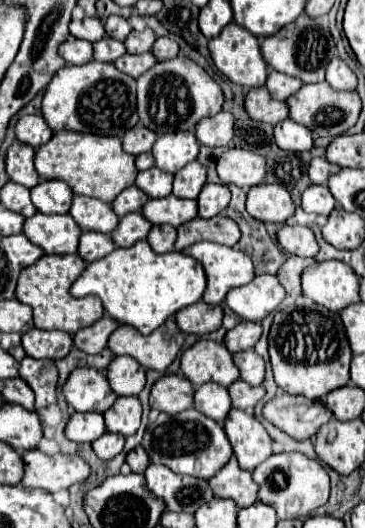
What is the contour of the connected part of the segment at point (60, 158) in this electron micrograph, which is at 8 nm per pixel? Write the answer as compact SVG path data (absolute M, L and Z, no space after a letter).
M75 131L53 133L51 141L35 151L35 169L41 179L61 179L73 189L73 193L97 197L105 203L111 203L123 189L131 187L137 175L135 157L123 151L119 137Z

